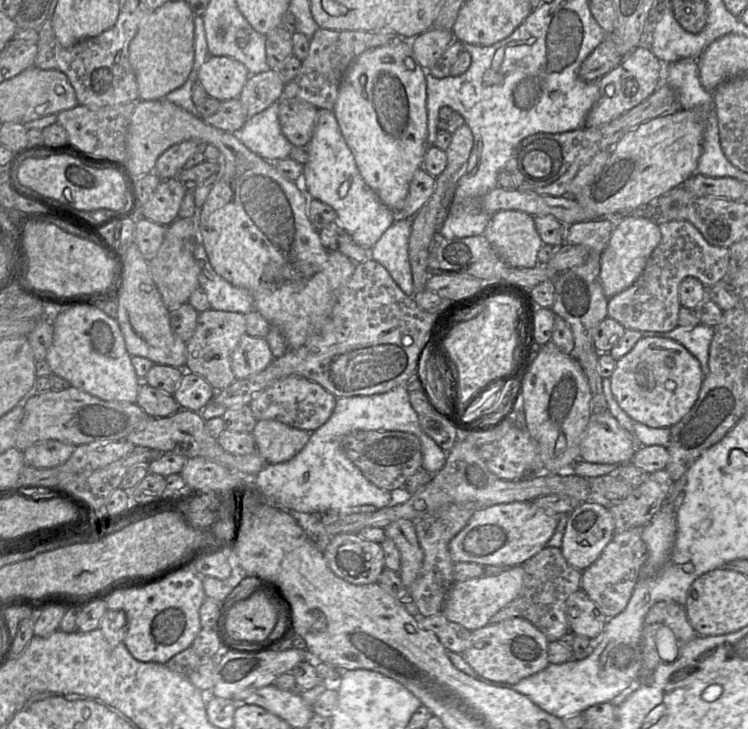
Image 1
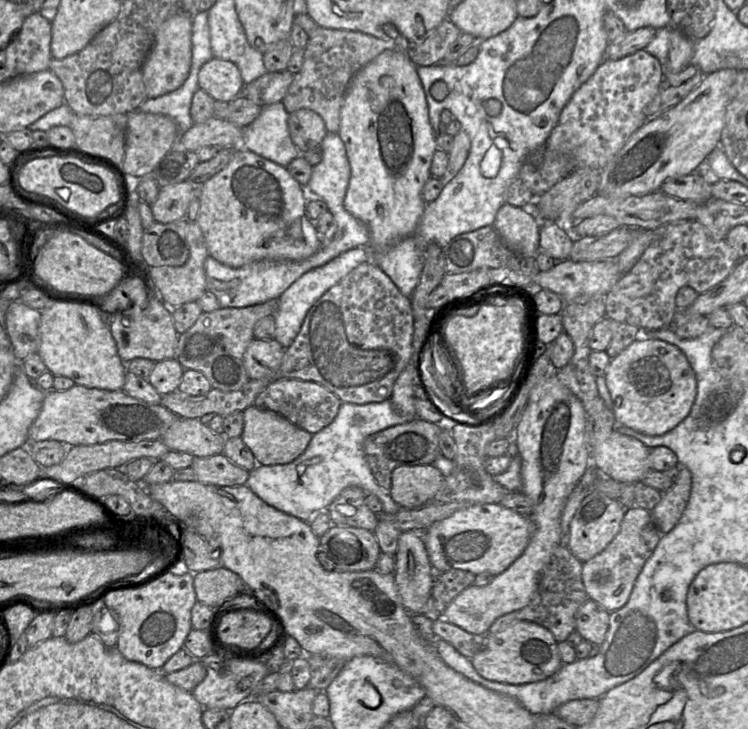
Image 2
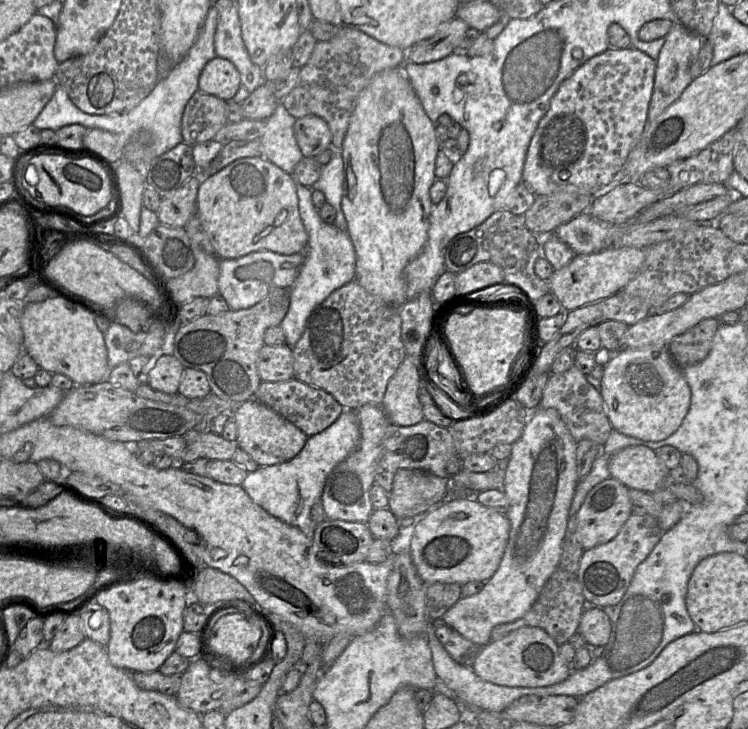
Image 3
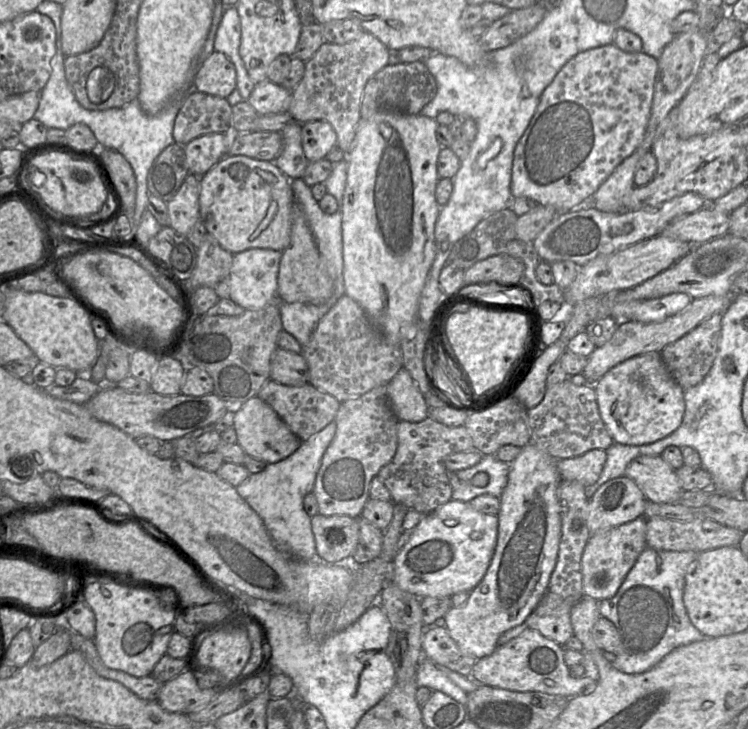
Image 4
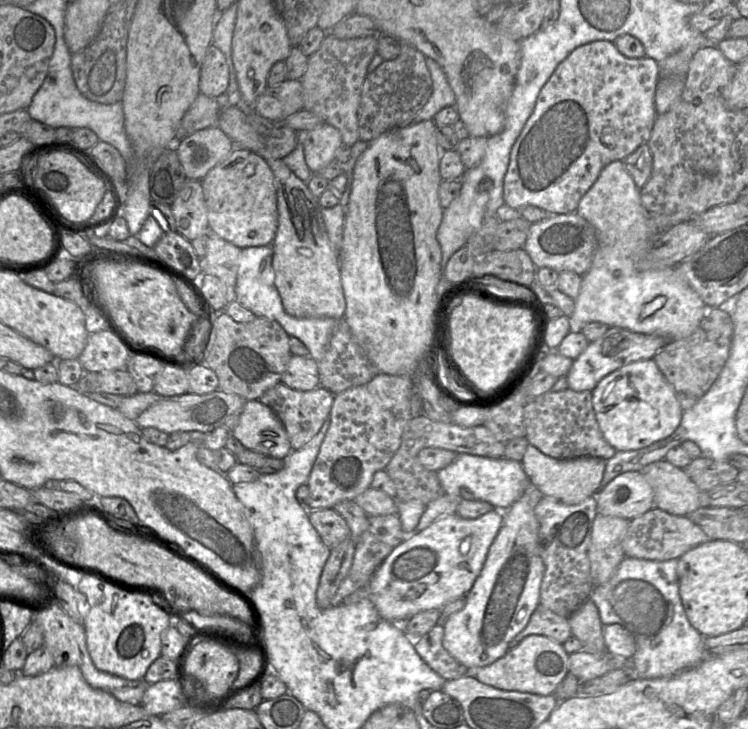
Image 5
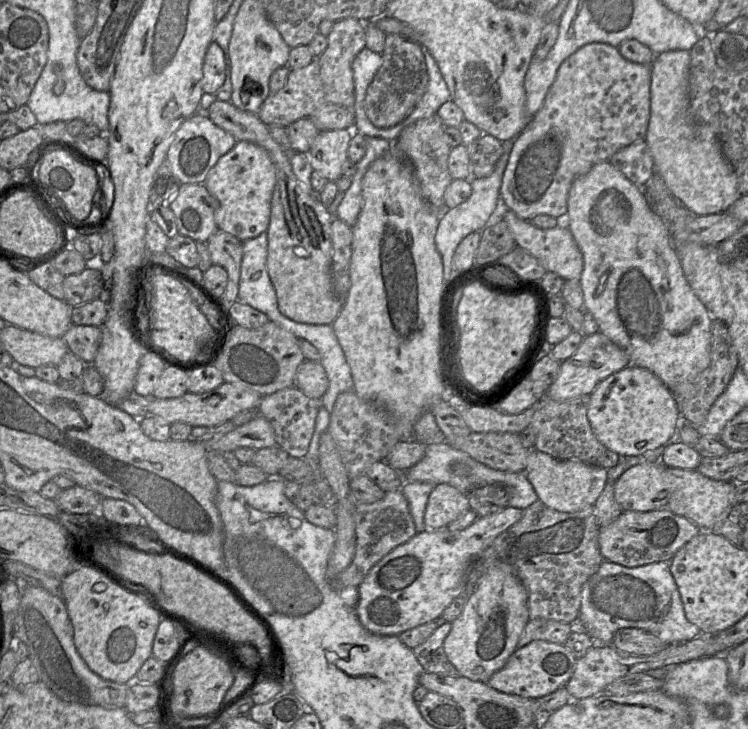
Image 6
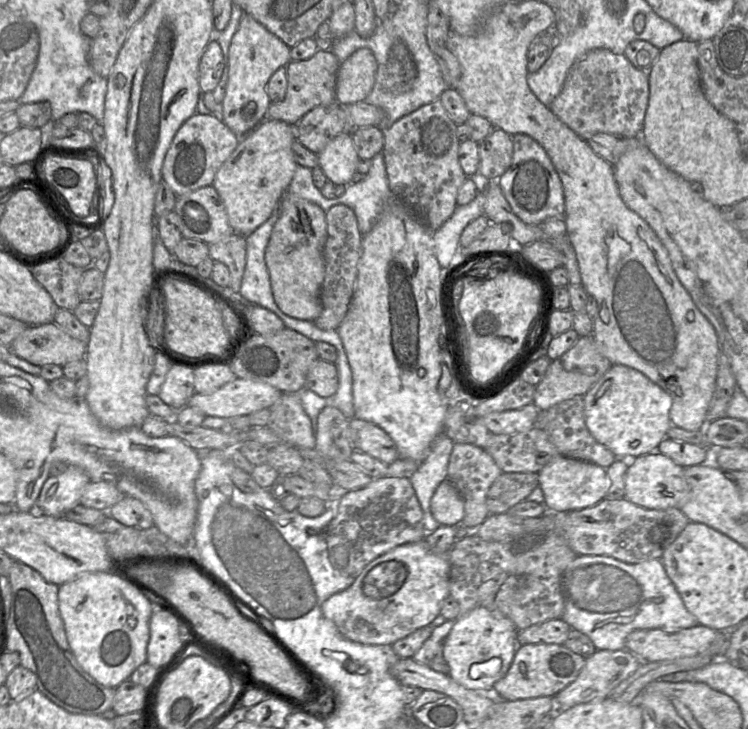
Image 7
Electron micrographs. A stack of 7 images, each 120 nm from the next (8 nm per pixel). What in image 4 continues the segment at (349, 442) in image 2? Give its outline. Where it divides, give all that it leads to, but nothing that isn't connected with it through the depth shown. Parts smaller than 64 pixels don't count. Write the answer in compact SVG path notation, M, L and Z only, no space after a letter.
M333 420L320 432L302 441L292 455L279 462L267 464L263 471L251 474L235 487L237 493L262 519L276 545L298 560L318 559L311 517L304 510L303 500L308 493L313 492L322 457L335 433L336 423Z

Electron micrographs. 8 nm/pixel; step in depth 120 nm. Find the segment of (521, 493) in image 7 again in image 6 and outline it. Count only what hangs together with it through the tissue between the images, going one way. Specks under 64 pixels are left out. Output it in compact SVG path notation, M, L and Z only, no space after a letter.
M503 482L475 488L467 493L470 507L478 517L489 516L509 507L508 502L512 495L513 489Z

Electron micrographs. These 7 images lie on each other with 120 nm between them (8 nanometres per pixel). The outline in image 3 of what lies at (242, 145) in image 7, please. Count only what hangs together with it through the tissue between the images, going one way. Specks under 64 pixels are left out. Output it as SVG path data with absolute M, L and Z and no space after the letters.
M263 157L237 159L214 174L202 175L196 208L204 230L220 259L235 259L255 251L272 251L283 255L304 253L308 235L298 208L296 181L291 174Z

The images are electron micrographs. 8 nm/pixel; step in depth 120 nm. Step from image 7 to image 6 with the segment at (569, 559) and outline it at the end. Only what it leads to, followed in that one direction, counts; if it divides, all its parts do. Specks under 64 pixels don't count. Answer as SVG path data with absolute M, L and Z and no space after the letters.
M537 500L523 510L522 518L517 523L501 533L474 560L467 574L465 596L469 597L475 591L492 566L497 563L506 563L512 567L527 591L530 619L542 618L577 624L582 588L605 561L599 547L599 529L594 505L581 511L560 512Z

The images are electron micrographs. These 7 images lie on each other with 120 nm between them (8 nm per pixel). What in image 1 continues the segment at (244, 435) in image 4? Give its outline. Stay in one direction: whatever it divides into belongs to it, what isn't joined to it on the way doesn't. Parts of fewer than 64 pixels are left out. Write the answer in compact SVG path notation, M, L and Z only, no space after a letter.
M258 420L252 431L256 452L268 464L285 462L308 442L310 432L276 420Z

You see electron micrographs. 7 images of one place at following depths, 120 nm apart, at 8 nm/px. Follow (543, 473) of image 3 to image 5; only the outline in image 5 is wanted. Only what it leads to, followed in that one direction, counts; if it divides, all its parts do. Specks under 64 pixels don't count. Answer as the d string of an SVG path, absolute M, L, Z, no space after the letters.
M529 484L524 494L503 512L503 524L492 543L483 569L473 587L466 596L465 607L447 618L444 626L443 647L471 672L494 663L509 651L509 643L529 623L529 620L540 604L540 586L545 572L539 542L540 524L535 508L543 494Z

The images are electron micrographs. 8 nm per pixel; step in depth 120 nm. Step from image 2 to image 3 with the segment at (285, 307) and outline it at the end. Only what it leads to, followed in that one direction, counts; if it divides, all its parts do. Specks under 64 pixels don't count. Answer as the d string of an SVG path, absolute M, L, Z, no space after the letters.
M296 183L296 190L299 214L308 235L308 242L299 275L289 289L288 311L279 325L289 347L294 347L301 338L313 310L333 291L356 279L356 254L347 231L321 219L319 210L312 203L310 187Z

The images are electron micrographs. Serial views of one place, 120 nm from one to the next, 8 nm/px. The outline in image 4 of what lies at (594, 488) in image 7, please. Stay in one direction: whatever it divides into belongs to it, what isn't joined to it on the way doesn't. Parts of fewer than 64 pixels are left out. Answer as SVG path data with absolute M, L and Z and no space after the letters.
M593 449L580 456L557 459L556 467L562 480L574 480L585 487L594 484L605 465L605 450Z

